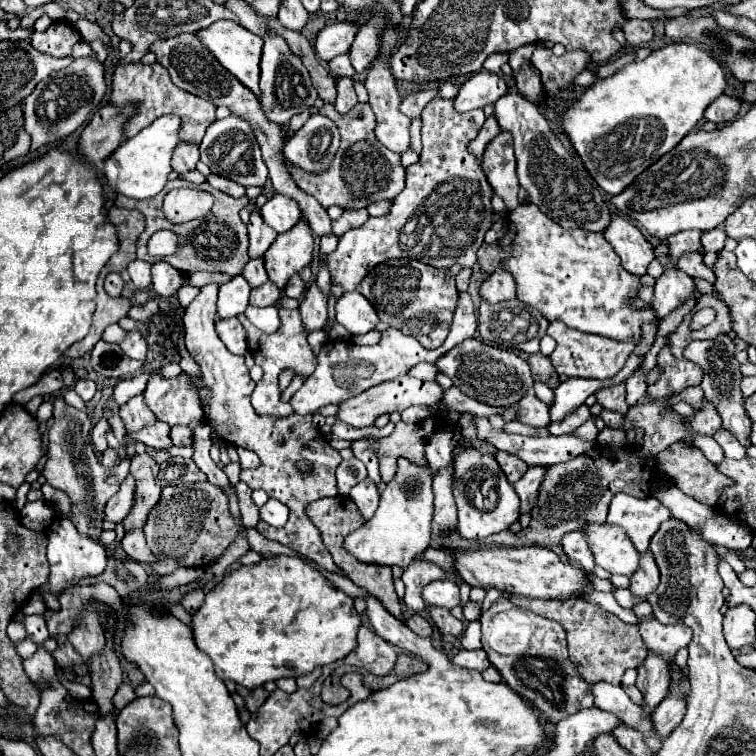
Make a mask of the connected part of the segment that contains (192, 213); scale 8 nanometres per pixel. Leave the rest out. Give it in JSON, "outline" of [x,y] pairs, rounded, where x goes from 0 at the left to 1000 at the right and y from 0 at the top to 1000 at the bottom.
{"outline":[[[229,250],[218,258],[216,282],[229,295],[237,295],[239,290],[271,290],[282,266],[282,258],[266,250]]]}

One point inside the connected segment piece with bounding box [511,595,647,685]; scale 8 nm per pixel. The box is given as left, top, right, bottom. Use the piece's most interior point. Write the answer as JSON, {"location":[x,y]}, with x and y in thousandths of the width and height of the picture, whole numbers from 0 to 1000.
{"location":[798,856]}

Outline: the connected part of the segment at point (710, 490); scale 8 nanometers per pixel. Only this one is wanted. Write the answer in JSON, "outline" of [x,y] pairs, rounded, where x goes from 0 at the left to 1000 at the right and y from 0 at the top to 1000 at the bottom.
{"outline":[[[890,586],[880,597],[864,602],[853,599],[845,589],[832,589],[816,594],[811,599],[803,591],[787,589],[784,599],[769,599],[761,607],[750,612],[737,612],[729,618],[721,618],[721,631],[716,636],[713,647],[713,663],[702,676],[702,692],[694,702],[676,705],[665,702],[657,708],[649,708],[649,713],[642,713],[644,721],[671,721],[671,724],[692,724],[692,721],[713,721],[721,726],[729,726],[742,737],[742,742],[753,742],[750,731],[742,724],[745,708],[769,700],[774,692],[800,692],[806,665],[813,652],[829,652],[837,657],[858,657],[872,639],[888,639],[896,642],[903,652],[911,657],[919,657],[927,665],[946,668],[951,649],[956,644],[972,642],[972,636],[962,634],[956,626],[948,623],[943,612],[914,586]]]}

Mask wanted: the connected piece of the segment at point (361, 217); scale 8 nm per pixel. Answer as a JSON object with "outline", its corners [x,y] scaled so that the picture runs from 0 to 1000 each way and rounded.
{"outline":[[[480,276],[480,279],[454,279],[454,284],[451,284],[446,292],[440,292],[440,308],[443,308],[446,313],[451,313],[451,311],[459,308],[462,303],[478,300],[485,290],[488,290],[485,276]]]}

